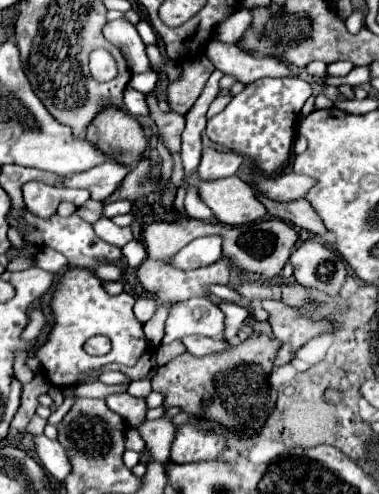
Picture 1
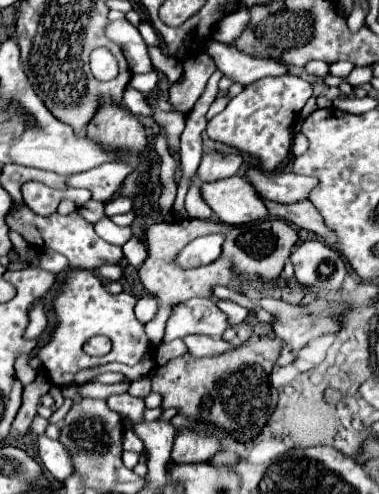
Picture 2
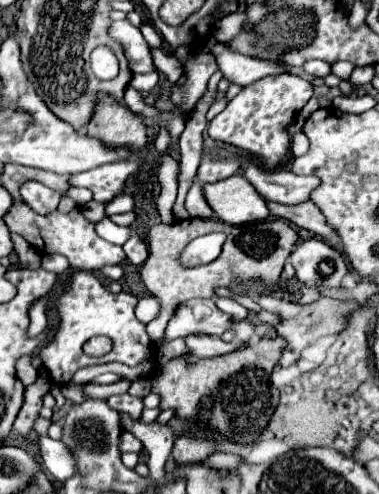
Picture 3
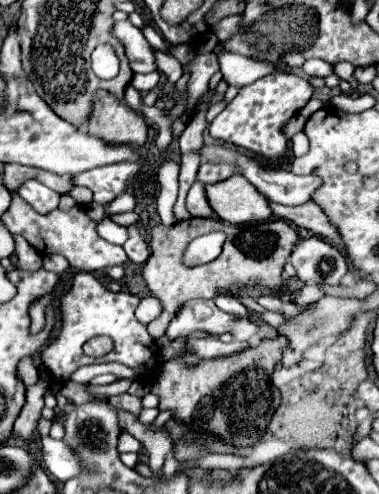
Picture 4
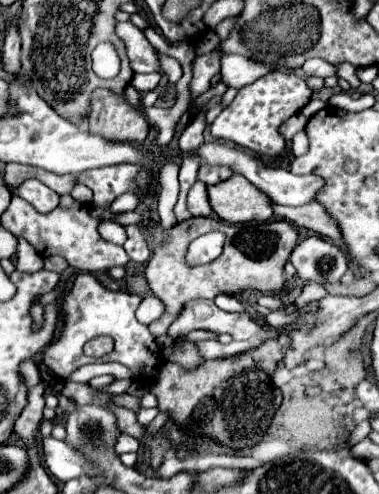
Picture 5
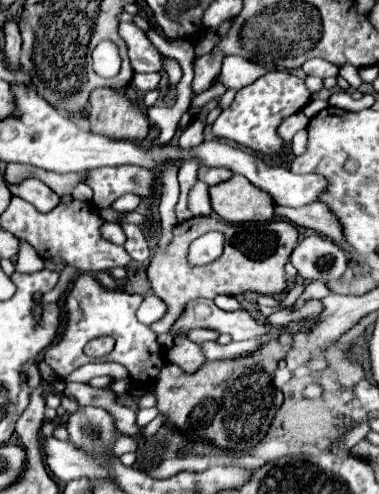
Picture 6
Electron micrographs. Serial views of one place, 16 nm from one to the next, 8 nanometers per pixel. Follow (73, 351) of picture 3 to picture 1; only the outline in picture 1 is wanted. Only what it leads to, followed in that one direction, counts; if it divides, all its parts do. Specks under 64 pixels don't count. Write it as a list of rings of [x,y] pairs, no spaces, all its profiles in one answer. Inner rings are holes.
[[[70,266],[56,282],[52,294],[50,312],[54,314],[54,326],[50,328],[48,340],[36,350],[36,358],[40,360],[50,384],[58,388],[74,386],[78,384],[78,376],[86,374],[86,370],[100,370],[112,362],[134,366],[146,348],[150,348],[142,332],[142,324],[132,314],[134,302],[136,298],[128,292],[108,296],[102,290],[100,280],[88,268]],[[96,334],[108,336],[112,340],[112,350],[104,356],[90,356],[82,348],[84,342]]]

